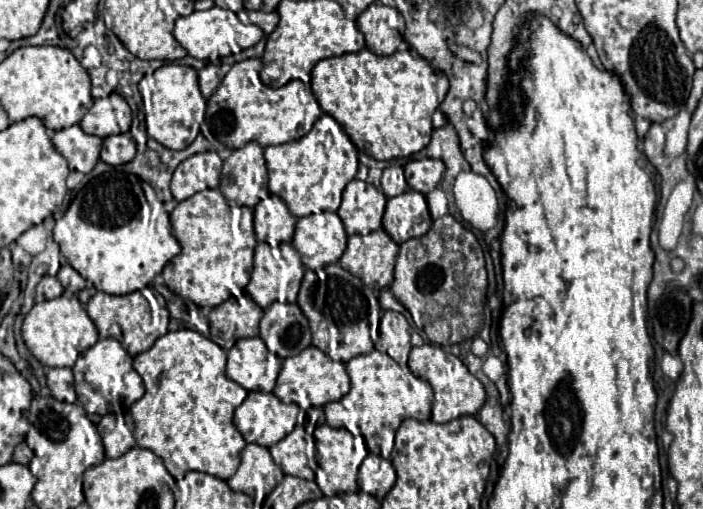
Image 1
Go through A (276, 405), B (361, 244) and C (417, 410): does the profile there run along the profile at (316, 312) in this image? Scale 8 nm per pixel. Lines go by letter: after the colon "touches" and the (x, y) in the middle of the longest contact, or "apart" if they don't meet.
A: apart
B: touches (355, 275)
C: touches (359, 355)

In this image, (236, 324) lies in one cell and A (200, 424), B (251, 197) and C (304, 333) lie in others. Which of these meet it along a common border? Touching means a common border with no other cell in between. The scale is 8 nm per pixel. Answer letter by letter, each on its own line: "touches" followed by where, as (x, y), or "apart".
A: touches (218, 344)
B: apart
C: touches (260, 322)

